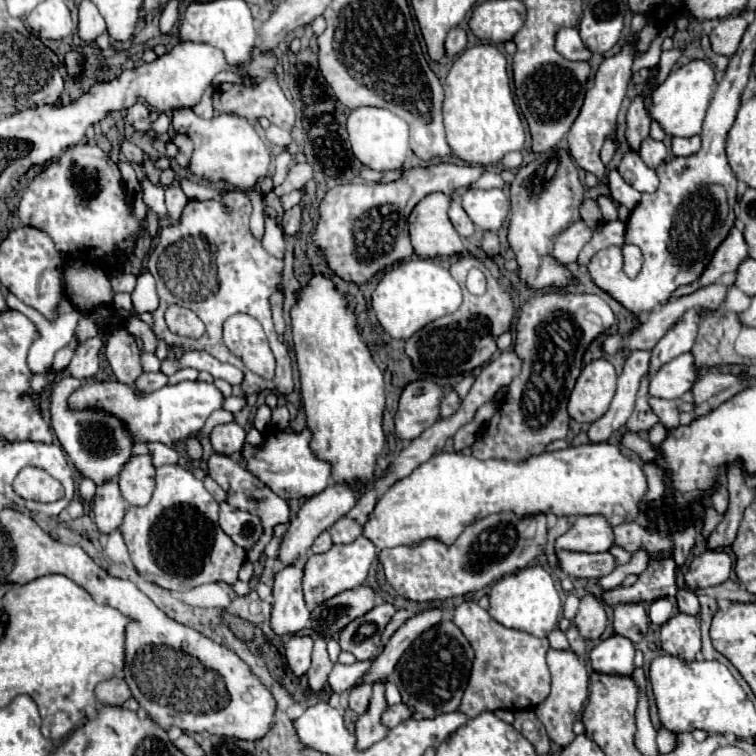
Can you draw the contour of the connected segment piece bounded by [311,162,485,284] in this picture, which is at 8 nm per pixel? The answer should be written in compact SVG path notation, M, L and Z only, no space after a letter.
M439 162L429 164L423 168L405 168L403 176L389 184L345 184L331 188L325 198L319 204L319 222L311 234L311 240L315 248L323 254L327 266L345 282L349 284L363 284L369 278L373 278L379 270L385 266L391 266L403 258L413 256L413 246L409 242L409 226L407 218L415 204L423 200L427 194L443 192L453 194L457 188L471 186L479 180L479 176L485 172L483 166L471 166L471 164L451 164L451 162Z

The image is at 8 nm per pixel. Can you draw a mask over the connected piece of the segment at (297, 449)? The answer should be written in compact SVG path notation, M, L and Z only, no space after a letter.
M305 428L303 432L267 432L265 440L259 446L251 446L245 442L243 446L243 460L251 474L255 474L261 482L265 482L277 496L283 500L301 500L311 498L327 488L331 482L331 470L329 464L315 458L315 454L309 448L311 432Z

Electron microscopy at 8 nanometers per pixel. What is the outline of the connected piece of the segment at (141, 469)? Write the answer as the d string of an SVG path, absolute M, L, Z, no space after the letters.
M149 454L133 456L119 474L121 496L131 506L145 506L151 500L155 486L155 468L149 462Z

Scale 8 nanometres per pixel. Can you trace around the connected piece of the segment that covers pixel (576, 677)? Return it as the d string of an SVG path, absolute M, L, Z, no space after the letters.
M549 650L547 664L549 664L549 670L551 670L551 692L545 698L545 702L541 702L541 708L539 706L535 708L535 714L543 722L543 726L547 730L547 736L555 744L565 748L575 738L573 724L579 718L579 714L583 710L583 704L587 700L589 676L587 676L587 670L585 670L583 662L571 650L567 650L567 652L565 650Z

